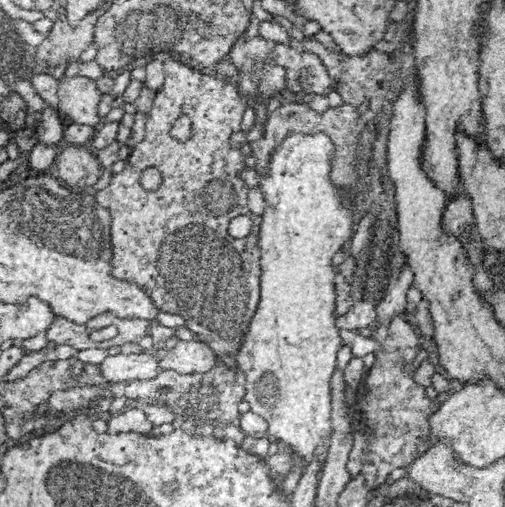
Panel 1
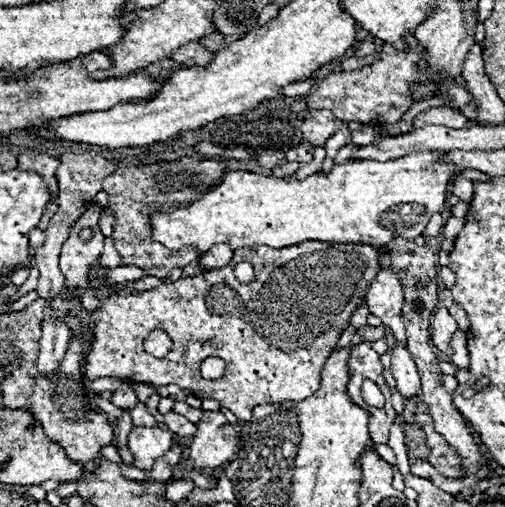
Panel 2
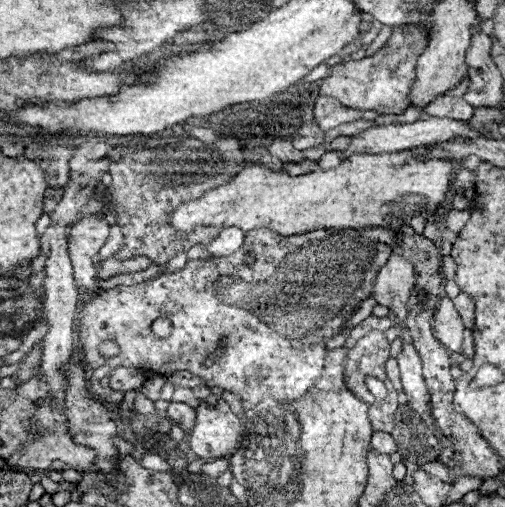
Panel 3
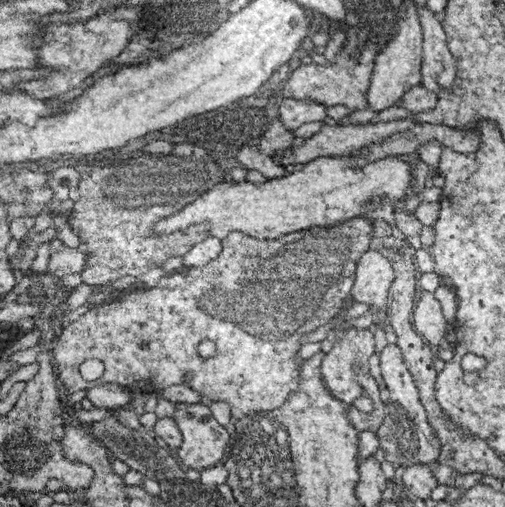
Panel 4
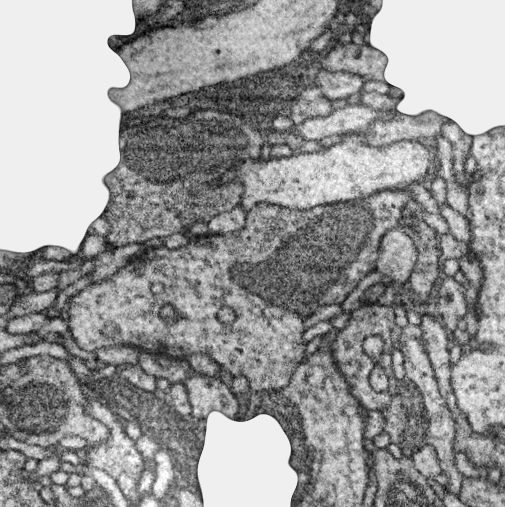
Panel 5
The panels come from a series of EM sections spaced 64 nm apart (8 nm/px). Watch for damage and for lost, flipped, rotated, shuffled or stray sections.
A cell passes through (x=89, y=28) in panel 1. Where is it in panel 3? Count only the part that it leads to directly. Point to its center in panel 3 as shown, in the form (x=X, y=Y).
(x=150, y=494)

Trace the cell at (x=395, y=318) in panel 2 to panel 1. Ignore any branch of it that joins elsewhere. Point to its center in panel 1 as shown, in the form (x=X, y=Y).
(x=187, y=357)

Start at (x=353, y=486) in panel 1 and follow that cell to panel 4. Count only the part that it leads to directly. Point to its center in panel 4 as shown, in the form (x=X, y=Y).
(x=439, y=66)

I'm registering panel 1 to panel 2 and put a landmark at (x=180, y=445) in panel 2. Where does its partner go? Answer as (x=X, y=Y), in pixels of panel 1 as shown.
(x=81, y=133)

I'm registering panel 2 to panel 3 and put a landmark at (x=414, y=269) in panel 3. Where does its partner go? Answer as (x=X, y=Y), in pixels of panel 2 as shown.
(x=407, y=279)

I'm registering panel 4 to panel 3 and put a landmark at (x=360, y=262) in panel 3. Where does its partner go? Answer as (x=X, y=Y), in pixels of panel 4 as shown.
(x=335, y=262)

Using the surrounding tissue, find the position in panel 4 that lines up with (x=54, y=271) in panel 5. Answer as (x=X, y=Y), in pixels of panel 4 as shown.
(x=33, y=315)

